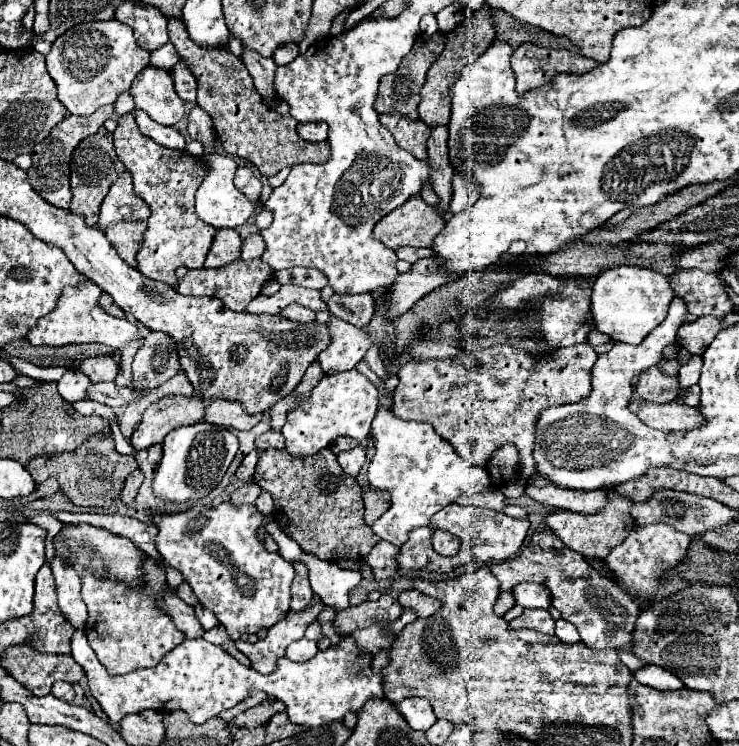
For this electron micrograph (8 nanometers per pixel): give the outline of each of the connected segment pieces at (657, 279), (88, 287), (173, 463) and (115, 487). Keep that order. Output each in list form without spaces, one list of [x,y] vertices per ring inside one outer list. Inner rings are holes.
[[[618,266],[602,273],[595,281],[592,292],[592,313],[596,321],[596,329],[606,333],[614,341],[638,345],[654,327],[658,327],[668,313],[668,305],[674,299],[674,289],[670,285],[670,277],[637,266]]]
[[[84,281],[84,283],[78,283],[78,285],[68,285],[68,287],[64,287],[64,291],[62,291],[62,295],[60,295],[60,299],[58,299],[58,303],[56,303],[56,307],[36,323],[34,331],[30,331],[28,341],[30,341],[32,345],[50,345],[50,347],[64,347],[64,345],[74,345],[74,343],[94,343],[94,341],[96,341],[96,343],[108,345],[108,347],[114,349],[114,351],[120,351],[122,347],[126,347],[126,345],[132,343],[132,341],[142,343],[146,331],[144,331],[144,329],[140,331],[140,327],[138,327],[134,321],[124,321],[124,319],[118,319],[118,317],[108,315],[108,313],[98,305],[100,293],[102,293],[102,289],[98,289],[92,281]]]
[[[196,423],[188,427],[178,427],[168,433],[162,443],[162,451],[164,455],[152,481],[154,497],[162,501],[172,501],[176,505],[186,505],[206,497],[218,487],[238,451],[238,439],[224,427]]]
[[[96,435],[74,453],[36,457],[28,465],[28,471],[36,483],[46,481],[48,477],[56,477],[62,491],[70,497],[74,505],[92,509],[102,509],[102,507],[108,509],[110,505],[114,505],[124,489],[126,477],[136,469],[138,469],[136,459],[132,455],[120,455],[114,449],[114,441],[110,435]]]

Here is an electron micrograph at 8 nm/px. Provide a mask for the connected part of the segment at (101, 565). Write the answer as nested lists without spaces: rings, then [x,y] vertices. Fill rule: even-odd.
[[[64,523],[60,533],[52,539],[52,543],[54,543],[54,555],[64,557],[66,563],[76,567],[78,571],[88,569],[92,575],[100,579],[118,581],[126,585],[126,589],[136,593],[142,593],[146,589],[146,581],[142,579],[146,553],[134,547],[132,541],[126,537],[114,535],[102,527],[94,527],[88,523]]]

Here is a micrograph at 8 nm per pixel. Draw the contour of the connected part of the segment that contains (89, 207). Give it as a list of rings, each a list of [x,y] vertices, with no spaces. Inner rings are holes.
[[[102,127],[94,137],[88,137],[88,141],[82,141],[78,145],[78,151],[74,151],[70,167],[72,167],[70,185],[72,185],[72,195],[74,195],[72,203],[70,203],[70,211],[76,215],[82,215],[86,219],[86,225],[94,227],[98,221],[102,199],[110,191],[110,185],[126,171],[124,163],[118,159],[116,151],[114,151],[112,133]]]

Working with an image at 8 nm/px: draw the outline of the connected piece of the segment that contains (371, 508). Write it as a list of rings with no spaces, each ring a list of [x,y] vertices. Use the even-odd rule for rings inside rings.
[[[371,435],[368,437],[370,438],[370,443],[366,445],[366,462],[362,467],[362,471],[360,471],[360,475],[356,477],[356,481],[358,481],[358,485],[360,485],[362,491],[364,491],[362,497],[364,497],[364,505],[366,505],[366,515],[364,515],[366,525],[374,525],[376,519],[378,519],[382,513],[386,513],[386,509],[390,507],[390,495],[388,495],[386,491],[370,489],[370,485],[368,485],[368,479],[366,479],[368,466],[375,452],[372,437]]]

